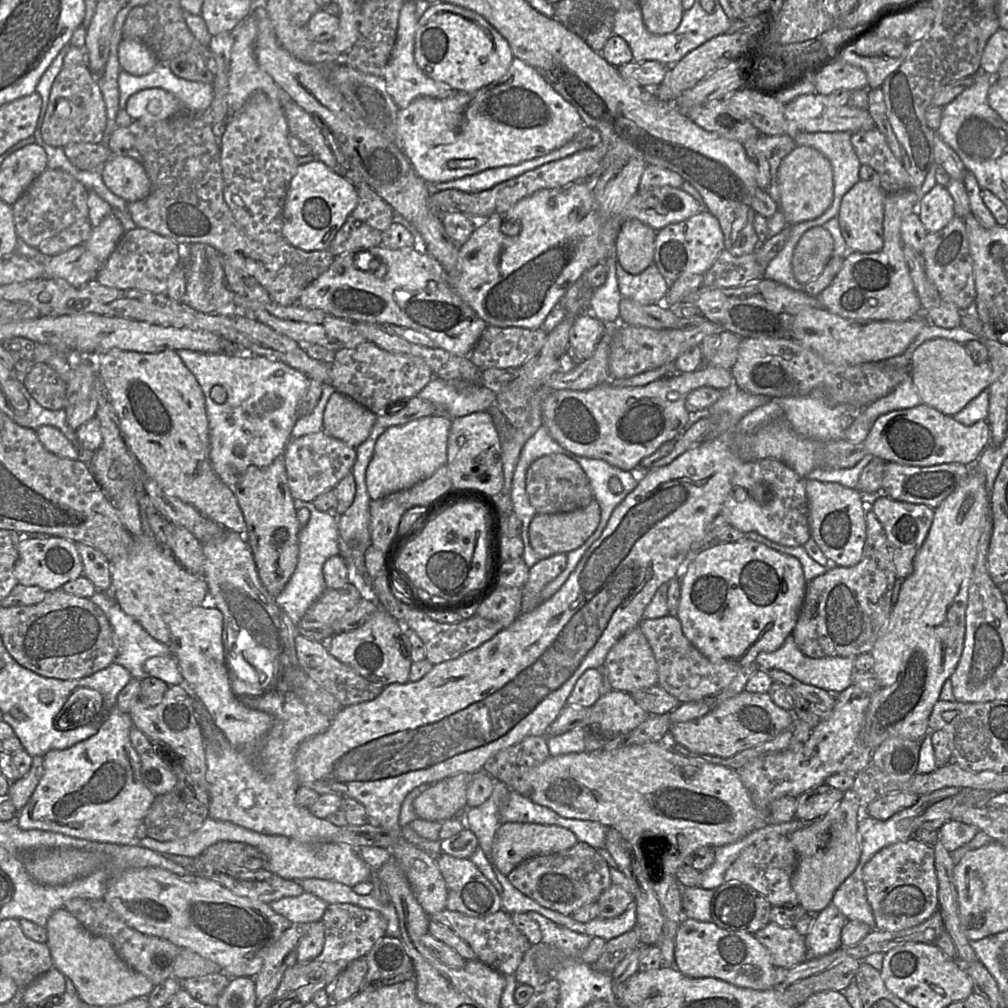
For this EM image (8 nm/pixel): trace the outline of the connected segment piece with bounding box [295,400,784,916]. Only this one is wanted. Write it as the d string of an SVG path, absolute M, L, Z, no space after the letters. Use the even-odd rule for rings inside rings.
M773 400L746 414L735 427L717 437L709 438L698 443L668 465L656 469L648 469L639 476L637 486L613 510L610 519L600 537L590 546L579 560L566 582L549 599L541 602L534 610L520 613L506 628L499 631L490 640L477 648L470 650L458 658L433 665L433 668L419 681L406 683L392 683L384 687L376 698L370 701L343 707L331 720L329 728L317 735L307 738L298 747L295 754L295 768L300 786L309 787L321 794L336 794L342 798L352 798L364 805L367 813L379 825L385 827L393 836L392 856L398 861L411 889L428 916L432 916L446 909L447 887L437 865L437 859L424 850L408 843L402 836L402 826L399 816L402 803L409 792L422 784L433 784L459 773L476 773L483 770L485 762L498 751L513 746L528 736L547 736L547 730L556 720L570 696L577 680L588 669L601 669L606 655L611 647L627 632L637 627L643 620L645 607L650 603L657 589L667 584L671 579L679 578L681 565L686 559L691 546L700 542L708 527L720 514L725 500L733 488L733 478L740 471L743 462L732 451L732 437L735 433L749 433L760 426L784 418L782 408Z

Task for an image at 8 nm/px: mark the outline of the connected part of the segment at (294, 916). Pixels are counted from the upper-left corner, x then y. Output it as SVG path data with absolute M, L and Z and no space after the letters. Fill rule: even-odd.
M305 891L299 896L272 901L269 906L291 923L312 923L321 920L328 904Z

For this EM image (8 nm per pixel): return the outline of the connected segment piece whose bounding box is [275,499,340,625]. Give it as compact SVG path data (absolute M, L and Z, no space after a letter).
M294 499L293 504L296 510L307 508L310 511L310 518L298 533L299 551L296 569L281 593L275 597L275 601L294 625L297 625L307 609L325 591L323 564L331 556L340 554L340 548L337 515L317 510L312 502L300 503L298 499Z

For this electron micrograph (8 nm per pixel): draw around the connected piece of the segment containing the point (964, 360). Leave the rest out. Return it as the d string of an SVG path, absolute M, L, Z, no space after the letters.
M934 338L922 343L912 355L911 377L922 403L953 416L994 382L988 361L977 364L964 345L945 338Z

